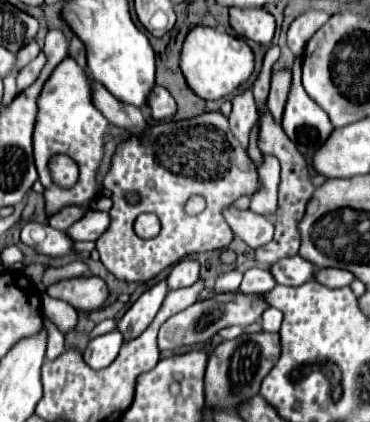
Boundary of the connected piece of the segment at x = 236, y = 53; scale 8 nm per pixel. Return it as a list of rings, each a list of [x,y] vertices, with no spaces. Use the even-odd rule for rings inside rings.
[[[195,26],[181,50],[181,70],[189,88],[203,100],[221,100],[249,80],[255,70],[255,56],[245,40],[229,36],[209,26]]]

